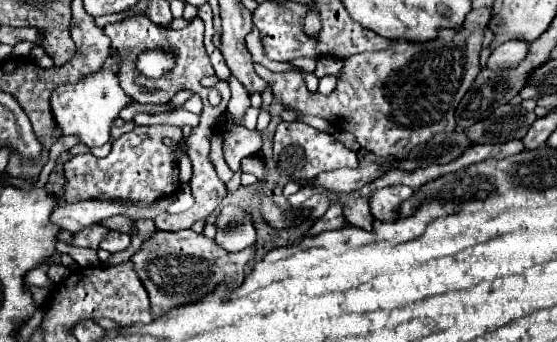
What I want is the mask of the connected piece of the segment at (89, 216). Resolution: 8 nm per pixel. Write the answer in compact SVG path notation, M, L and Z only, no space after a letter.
M61 201L51 213L51 223L71 233L77 233L83 227L89 227L111 215L121 215L129 209L131 209L129 205L119 205L109 201L79 201L79 203Z

